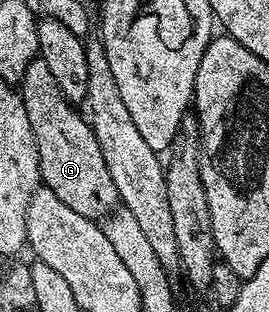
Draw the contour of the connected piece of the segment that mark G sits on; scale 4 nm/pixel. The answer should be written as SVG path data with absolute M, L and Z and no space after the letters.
M40 58L33 59L27 66L19 85L21 101L27 110L27 122L31 122L31 134L35 134L35 150L39 150L39 170L41 184L51 189L59 198L59 202L71 206L75 214L83 214L88 220L100 221L118 207L115 182L111 182L111 174L107 174L107 162L103 162L103 150L99 150L99 142L95 138L92 126L84 115L77 113L78 109L70 104L63 90L55 82L47 62Z

